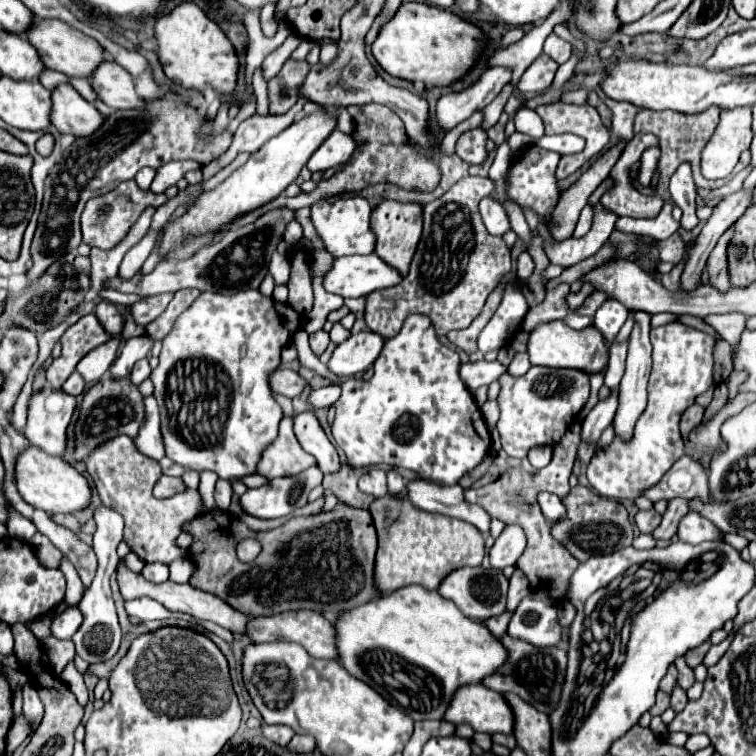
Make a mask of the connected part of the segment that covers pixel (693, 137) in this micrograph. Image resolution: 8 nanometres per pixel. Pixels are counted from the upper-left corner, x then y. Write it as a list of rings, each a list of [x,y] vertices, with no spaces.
[[[709,106],[705,114],[677,114],[673,110],[641,110],[635,118],[635,134],[639,132],[651,132],[659,138],[661,146],[661,160],[659,160],[659,172],[661,172],[661,182],[667,182],[667,176],[671,176],[679,164],[689,162],[693,168],[693,180],[697,188],[717,188],[721,184],[717,182],[705,182],[705,178],[699,172],[699,152],[705,146],[707,140],[707,130],[713,130],[713,120],[717,120],[717,106]]]

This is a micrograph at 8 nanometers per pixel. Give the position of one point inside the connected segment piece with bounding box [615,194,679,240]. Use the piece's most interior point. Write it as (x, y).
(661, 227)

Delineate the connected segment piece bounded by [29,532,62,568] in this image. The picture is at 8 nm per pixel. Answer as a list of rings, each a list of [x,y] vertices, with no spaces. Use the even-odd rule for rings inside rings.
[[[37,532],[29,544],[35,548],[35,554],[39,558],[39,562],[48,568],[58,568],[62,558],[62,552],[55,548],[47,536],[43,536],[41,532]]]

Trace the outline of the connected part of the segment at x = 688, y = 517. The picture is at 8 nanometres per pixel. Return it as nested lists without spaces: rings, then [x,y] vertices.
[[[689,512],[683,516],[677,536],[687,544],[701,544],[707,540],[709,542],[723,540],[723,532],[717,530],[717,526],[713,526],[713,522],[709,522],[707,518],[701,518],[697,512]]]

